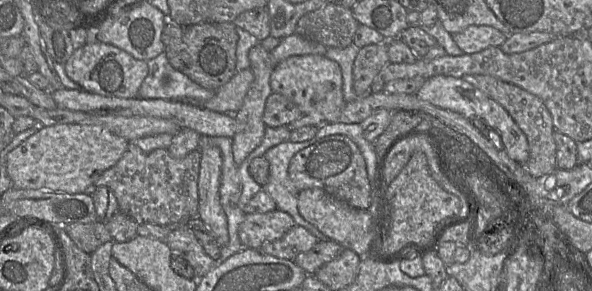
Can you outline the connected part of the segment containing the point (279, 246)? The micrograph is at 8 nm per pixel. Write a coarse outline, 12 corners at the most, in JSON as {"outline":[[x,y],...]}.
{"outline":[[295,224],[264,243],[265,254],[294,261],[319,239]]}

